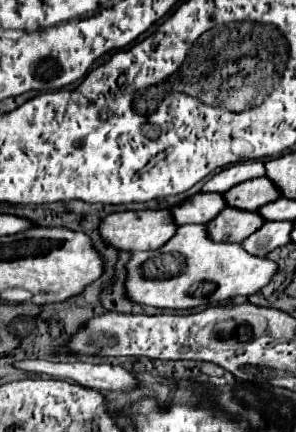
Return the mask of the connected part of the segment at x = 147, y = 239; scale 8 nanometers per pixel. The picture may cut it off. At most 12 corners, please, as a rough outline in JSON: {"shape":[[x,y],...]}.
{"shape":[[169,211],[111,213],[99,225],[119,251],[163,247]]}

